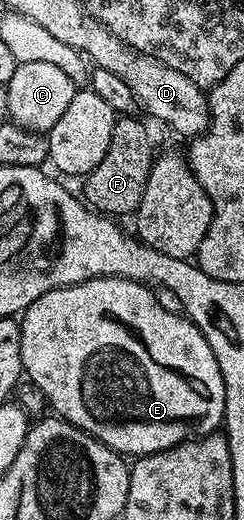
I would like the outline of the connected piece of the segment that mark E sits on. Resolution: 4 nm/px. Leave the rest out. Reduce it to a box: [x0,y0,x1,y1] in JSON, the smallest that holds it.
[19,277,226,458]

